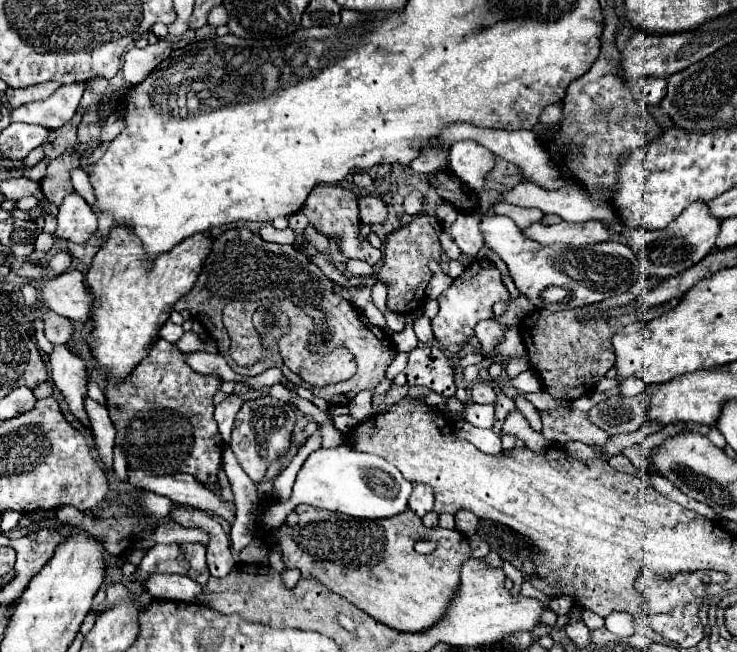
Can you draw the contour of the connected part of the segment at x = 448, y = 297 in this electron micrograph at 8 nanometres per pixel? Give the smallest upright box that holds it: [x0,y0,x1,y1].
[433,259,509,354]

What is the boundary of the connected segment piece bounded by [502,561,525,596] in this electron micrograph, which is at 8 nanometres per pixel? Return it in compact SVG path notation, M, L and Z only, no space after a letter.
M507 561L503 562L502 568L506 576L513 581L513 588L511 589L511 594L513 594L513 596L518 596L525 579L524 574Z

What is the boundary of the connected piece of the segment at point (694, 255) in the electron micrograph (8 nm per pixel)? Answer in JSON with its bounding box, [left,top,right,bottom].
[623,202,719,278]

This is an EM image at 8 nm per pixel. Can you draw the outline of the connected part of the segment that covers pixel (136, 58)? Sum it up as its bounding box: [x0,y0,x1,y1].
[123,40,171,86]

